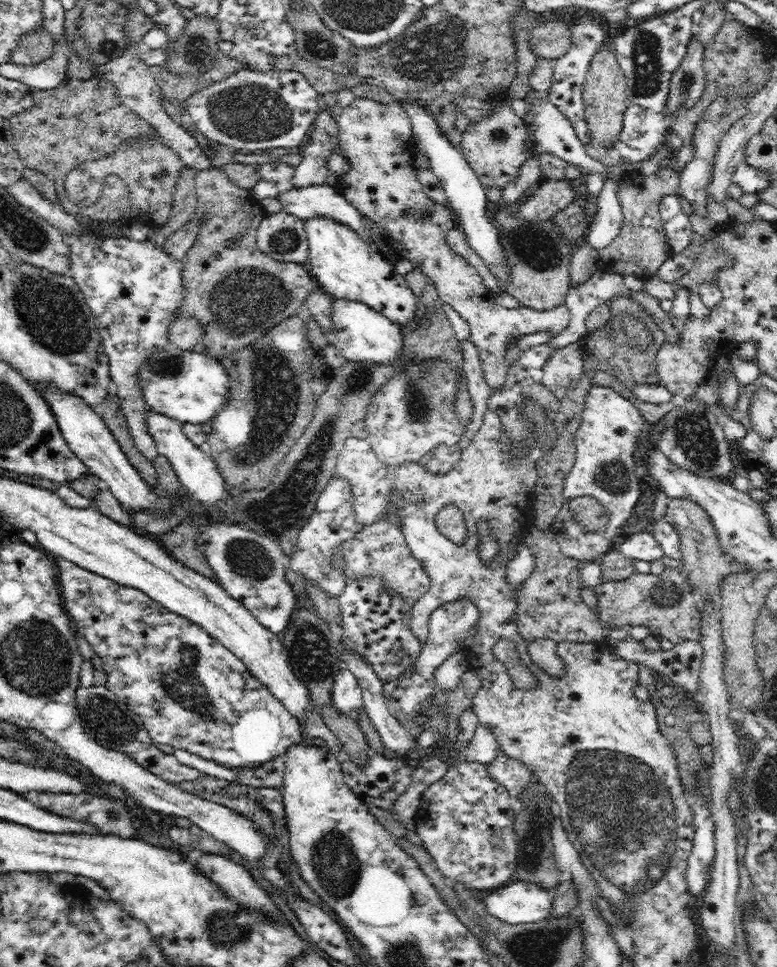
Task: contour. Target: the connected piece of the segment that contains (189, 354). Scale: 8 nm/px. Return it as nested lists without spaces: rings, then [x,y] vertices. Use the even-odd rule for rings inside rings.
[[[168,343],[164,350],[152,354],[137,375],[142,395],[156,413],[176,419],[181,424],[211,421],[228,400],[229,377],[224,365],[206,353],[182,350]]]

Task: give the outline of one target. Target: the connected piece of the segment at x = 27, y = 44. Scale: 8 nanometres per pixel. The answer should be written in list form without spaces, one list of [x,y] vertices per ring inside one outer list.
[[[40,26],[38,30],[22,34],[16,50],[10,54],[10,62],[24,66],[38,64],[52,54],[54,45],[53,38]]]

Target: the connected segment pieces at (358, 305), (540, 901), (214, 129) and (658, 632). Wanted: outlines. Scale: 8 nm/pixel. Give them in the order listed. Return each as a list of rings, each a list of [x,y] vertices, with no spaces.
[[[347,298],[333,299],[330,343],[340,349],[340,354],[350,362],[368,361],[376,364],[393,364],[400,360],[404,339],[403,328],[392,322],[381,312],[372,310],[363,302],[348,300]]]
[[[516,881],[481,893],[486,911],[508,924],[541,921],[550,917],[553,891],[537,884]]]
[[[240,68],[222,82],[196,92],[184,105],[187,120],[206,139],[236,152],[263,152],[267,148],[302,147],[323,107],[319,93],[301,70],[256,72]]]
[[[666,567],[660,576],[652,573],[634,573],[625,580],[601,583],[595,587],[598,598],[597,616],[606,627],[624,626],[624,624],[644,625],[650,628],[652,635],[641,641],[650,652],[661,650],[659,639],[666,638],[672,645],[684,640],[701,640],[700,617],[688,580],[678,568]]]

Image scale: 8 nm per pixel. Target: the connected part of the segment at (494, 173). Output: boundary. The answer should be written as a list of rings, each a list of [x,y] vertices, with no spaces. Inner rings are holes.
[[[506,100],[492,112],[492,116],[480,122],[471,122],[463,133],[461,142],[460,152],[485,189],[490,186],[503,189],[508,182],[519,176],[520,168],[528,158],[535,156],[535,143],[529,136],[524,120],[516,116],[511,102]]]

